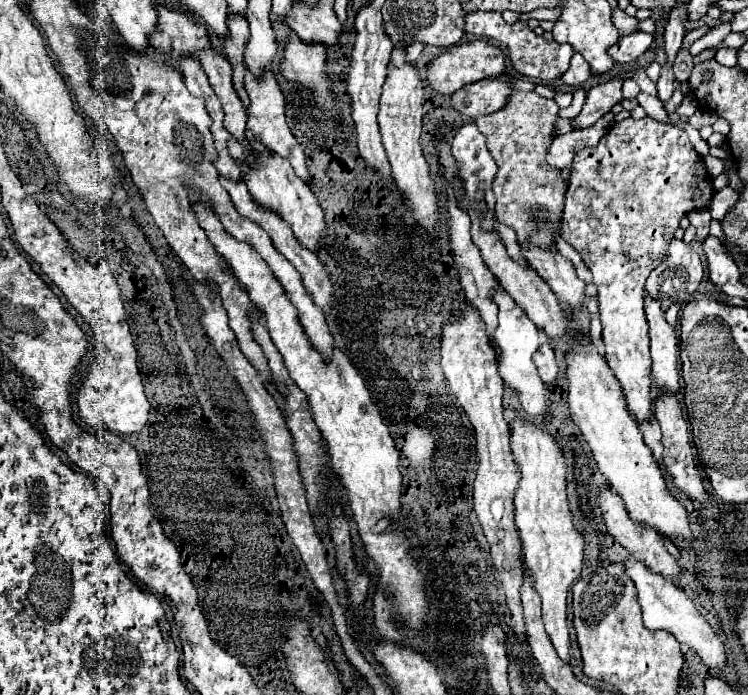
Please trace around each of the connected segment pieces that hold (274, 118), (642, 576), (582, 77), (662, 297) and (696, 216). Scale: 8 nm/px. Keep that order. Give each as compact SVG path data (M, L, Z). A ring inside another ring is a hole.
M246 73L244 85L246 85L246 91L248 91L250 101L252 101L252 105L248 109L246 139L250 141L250 145L260 143L264 149L288 159L292 169L298 173L298 177L302 177L302 181L308 183L310 171L308 171L308 165L306 165L306 153L304 153L302 145L298 143L298 139L294 137L294 133L290 131L290 127L286 123L286 99L284 99L274 75L266 75L264 81L260 83L260 81L256 81L256 77L252 73Z
M626 559L624 563L626 563L626 575L636 583L636 589L638 589L638 601L642 605L644 625L648 629L670 631L680 641L680 645L692 649L710 669L726 669L726 663L728 663L726 647L722 639L716 635L716 631L710 627L710 623L698 613L698 609L694 607L694 601L688 599L678 585L666 581L660 575L650 573L644 563L630 561L630 559Z
M574 53L572 61L570 61L570 69L564 73L562 81L568 85L582 85L586 79L590 77L590 65L586 65L586 59L580 53Z
M672 239L668 255L646 281L646 293L660 301L664 309L672 307L676 295L680 295L682 305L686 305L692 293L698 289L702 277L704 269L694 247L680 239Z
M696 209L696 211L690 211L688 213L688 219L691 225L696 227L696 237L698 239L704 239L706 235L709 235L709 226L712 217L708 209Z

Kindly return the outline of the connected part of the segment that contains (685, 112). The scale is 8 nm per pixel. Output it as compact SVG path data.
M689 94L684 97L682 103L680 103L676 112L679 116L691 117L697 111L697 109L697 99L694 97L693 94L692 96Z

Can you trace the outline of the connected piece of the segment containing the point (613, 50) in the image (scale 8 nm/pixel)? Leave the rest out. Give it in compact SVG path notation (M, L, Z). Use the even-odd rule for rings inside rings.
M634 31L626 37L620 37L620 41L608 49L608 55L614 57L614 61L620 63L620 65L632 63L634 59L638 59L650 47L650 43L652 43L650 33Z

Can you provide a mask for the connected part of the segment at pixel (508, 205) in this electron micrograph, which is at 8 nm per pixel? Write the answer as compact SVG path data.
M516 91L504 109L476 119L478 129L486 135L488 151L498 165L492 185L496 195L496 219L516 231L518 245L528 243L550 249L556 247L556 237L560 237L568 183L562 169L554 169L546 163L546 153L560 119L558 111L560 107L554 99L544 99L534 91Z

